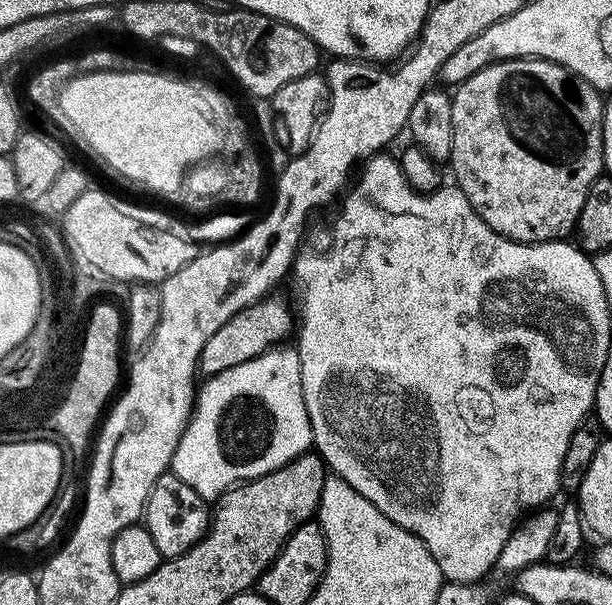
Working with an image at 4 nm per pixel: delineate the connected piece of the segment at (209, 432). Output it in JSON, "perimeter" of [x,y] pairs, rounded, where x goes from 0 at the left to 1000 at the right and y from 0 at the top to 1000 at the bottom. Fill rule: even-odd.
{"perimeter":[[[461,569],[446,579],[433,579],[425,588],[338,623],[335,630],[322,646],[317,681],[301,721],[294,721],[281,765],[281,780],[301,793],[301,800],[320,807],[330,823],[355,826],[371,810],[454,777],[508,742],[513,716],[497,668],[490,588],[479,570]]]}

